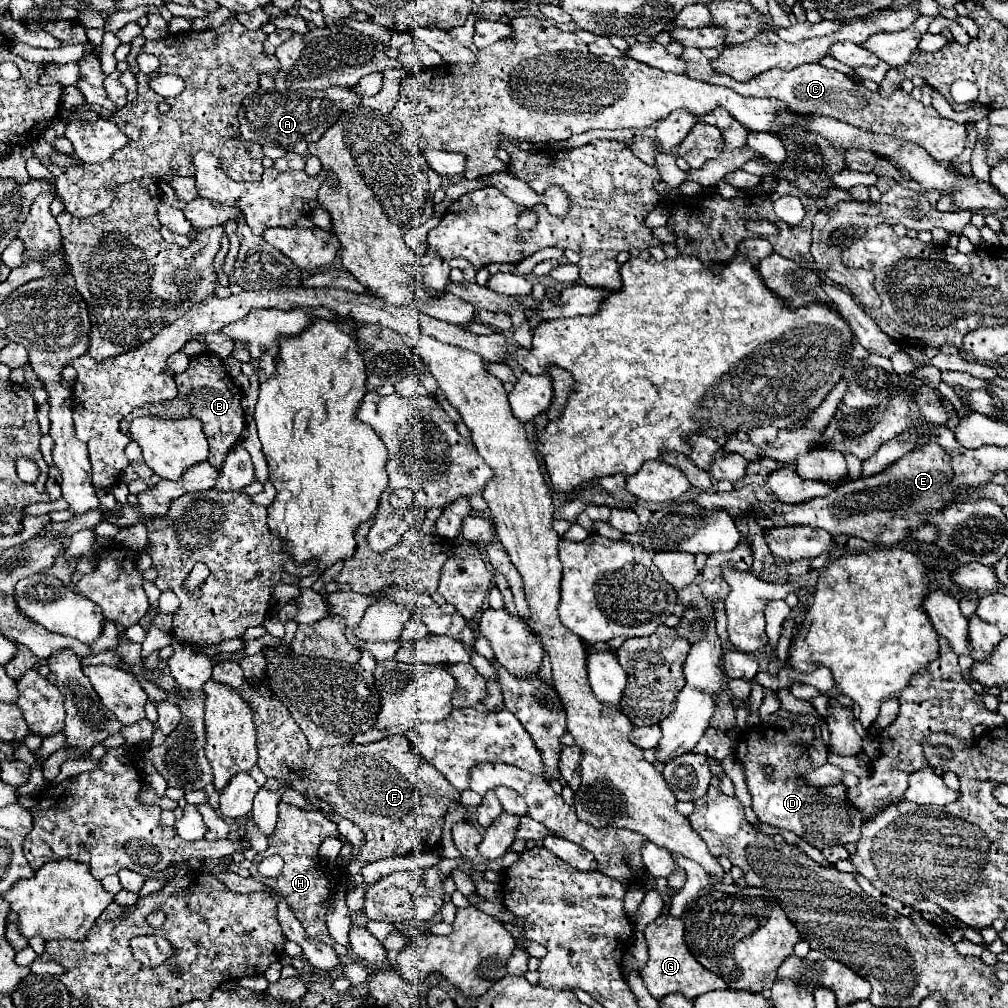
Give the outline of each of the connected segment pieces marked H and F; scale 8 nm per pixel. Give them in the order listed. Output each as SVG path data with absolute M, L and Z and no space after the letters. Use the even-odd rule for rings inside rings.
M280 802L276 832L270 838L268 850L258 852L258 856L252 860L250 874L252 874L254 880L264 882L266 886L270 886L276 894L280 894L286 900L286 904L290 906L294 916L300 920L302 928L306 930L306 934L310 938L326 942L326 944L334 944L334 940L330 938L328 928L326 928L326 908L334 900L338 882L334 878L330 878L328 868L320 868L318 864L312 862L312 856L318 854L318 848L320 848L322 840L328 838L328 836L338 836L338 828L336 828L336 824L326 820L322 812L306 812L306 810L300 810L300 808L294 808L290 804ZM272 854L278 854L284 860L284 866L282 866L282 872L276 878L266 878L266 876L258 874L258 864L266 856L272 856ZM320 902L326 902L326 904L320 904Z
M248 682L244 688L236 688L238 694L244 698L244 702L250 706L254 714L254 726L256 726L256 738L258 738L258 768L268 776L284 782L286 786L294 788L296 792L304 794L306 798L320 798L322 802L328 802L332 810L348 820L352 820L362 832L364 832L364 844L360 850L360 858L368 862L376 862L380 858L388 856L404 856L404 854L418 854L428 852L436 848L436 844L442 838L442 824L444 816L450 808L458 804L460 790L454 786L448 786L448 780L432 770L428 762L418 758L418 754L412 754L412 746L408 746L406 736L388 736L372 744L344 744L344 746L328 746L318 750L312 750L302 734L302 730L296 726L294 718L288 714L284 704L278 702L278 698L266 698L258 690L254 690Z

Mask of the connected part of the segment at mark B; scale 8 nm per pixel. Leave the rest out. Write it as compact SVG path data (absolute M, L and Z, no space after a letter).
M210 352L192 356L188 370L182 374L174 374L174 382L178 386L178 396L164 402L164 418L168 420L178 420L188 416L200 418L202 430L210 444L208 462L212 462L212 466L220 470L226 454L230 452L230 448L244 430L244 412L240 408L242 390L232 382L230 374L224 368L224 362Z

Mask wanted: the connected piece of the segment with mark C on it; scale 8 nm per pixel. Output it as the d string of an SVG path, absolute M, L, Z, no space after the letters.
M684 48L680 58L686 62L686 76L694 80L708 82L708 84L724 84L742 96L780 98L788 102L788 108L796 114L804 114L804 116L822 114L822 116L830 116L840 122L864 128L864 130L892 134L896 138L908 138L912 142L920 142L920 146L924 146L932 154L932 158L940 162L950 162L958 158L966 146L966 126L964 124L942 118L932 106L924 106L922 102L906 94L904 90L896 90L894 96L882 98L878 92L866 90L862 84L854 82L846 74L838 70L828 70L820 64L802 64L794 70L772 68L748 82L736 82L728 76L716 74L710 66L710 60L698 48Z

